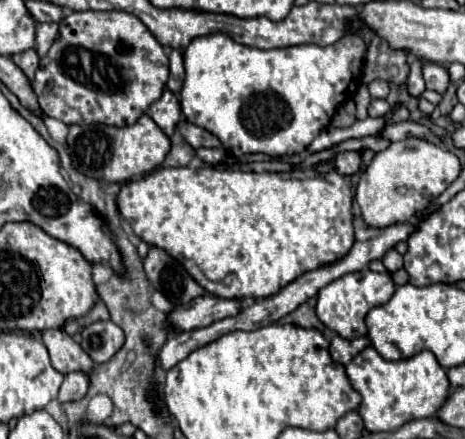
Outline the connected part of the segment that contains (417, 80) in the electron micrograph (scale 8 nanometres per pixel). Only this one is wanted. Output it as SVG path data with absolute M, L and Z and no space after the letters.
M413 55L411 59L413 59L413 61L411 61L411 71L409 71L409 79L407 79L407 91L409 91L413 97L417 97L417 95L425 89L425 81L423 81L423 75L421 75L423 61L421 61L417 55Z

